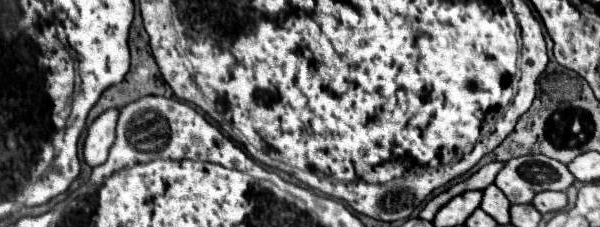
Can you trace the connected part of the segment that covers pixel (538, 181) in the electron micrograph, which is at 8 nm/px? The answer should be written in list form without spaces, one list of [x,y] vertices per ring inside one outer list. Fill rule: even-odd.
[[[520,156],[514,160],[508,160],[506,166],[502,168],[502,172],[498,172],[494,184],[508,196],[508,200],[512,204],[530,204],[532,198],[542,192],[542,190],[568,190],[574,184],[574,174],[568,170],[566,164],[552,160],[548,156]]]

